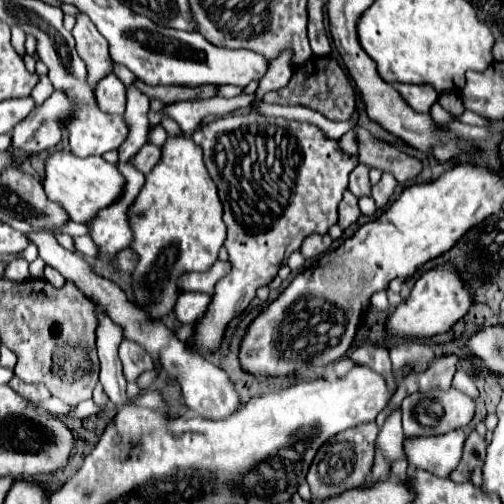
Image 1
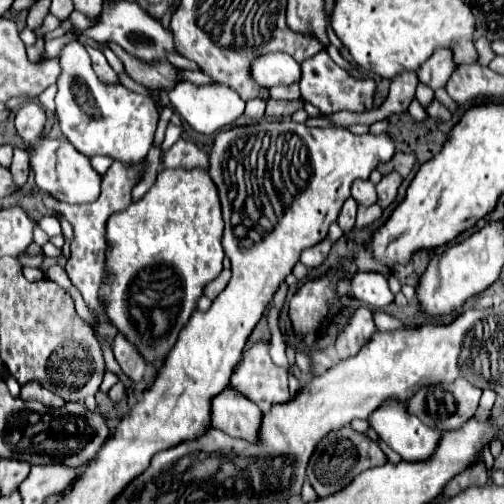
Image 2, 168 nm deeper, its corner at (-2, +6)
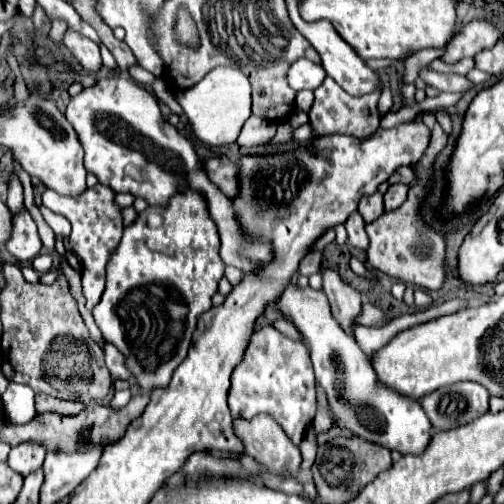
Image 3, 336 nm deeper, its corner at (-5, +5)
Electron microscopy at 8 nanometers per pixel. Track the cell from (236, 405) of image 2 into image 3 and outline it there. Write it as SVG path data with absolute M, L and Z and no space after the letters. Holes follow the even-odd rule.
M256 414L254 418L234 418L234 434L244 444L244 454L252 456L258 464L276 474L294 476L300 468L302 456L276 420L268 414Z

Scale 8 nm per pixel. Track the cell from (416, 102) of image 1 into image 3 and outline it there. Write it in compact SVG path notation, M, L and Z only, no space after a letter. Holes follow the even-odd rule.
M470 22L466 24L448 44L444 54L440 56L446 64L456 64L462 58L474 58L478 52L490 48L500 38L498 30L488 22Z

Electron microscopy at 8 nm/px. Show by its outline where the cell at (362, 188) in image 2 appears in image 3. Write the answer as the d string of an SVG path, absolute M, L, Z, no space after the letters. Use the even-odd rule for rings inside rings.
M376 192L372 196L364 196L358 204L358 212L360 216L366 220L366 222L372 222L376 220L382 212L384 212L384 206L382 206L382 194Z

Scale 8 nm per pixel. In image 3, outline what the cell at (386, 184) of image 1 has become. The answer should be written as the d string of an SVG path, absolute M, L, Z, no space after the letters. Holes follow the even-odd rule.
M402 182L392 184L392 186L388 188L388 192L384 194L384 210L386 210L386 212L390 212L390 210L400 208L400 206L406 202L408 190L410 190L410 186L408 186L408 184L402 184Z

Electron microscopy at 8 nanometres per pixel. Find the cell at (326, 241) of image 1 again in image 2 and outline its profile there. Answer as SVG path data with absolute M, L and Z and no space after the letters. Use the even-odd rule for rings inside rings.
M323 239L321 243L309 247L309 249L305 249L305 251L301 253L301 263L303 263L305 267L309 267L309 269L315 269L315 267L319 267L319 265L327 259L329 249L331 249L331 241L329 241L329 239Z

